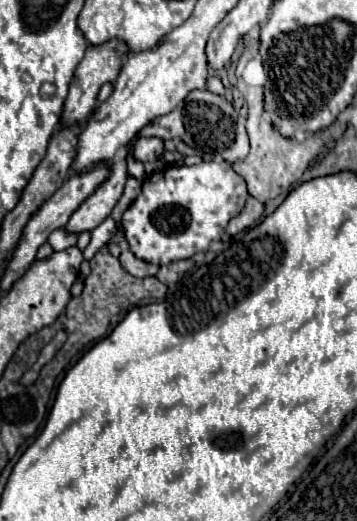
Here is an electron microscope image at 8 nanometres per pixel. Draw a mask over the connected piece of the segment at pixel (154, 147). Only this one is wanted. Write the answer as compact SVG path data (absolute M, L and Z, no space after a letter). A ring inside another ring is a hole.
M140 138L134 148L134 158L140 162L158 160L164 152L164 142L160 138Z

